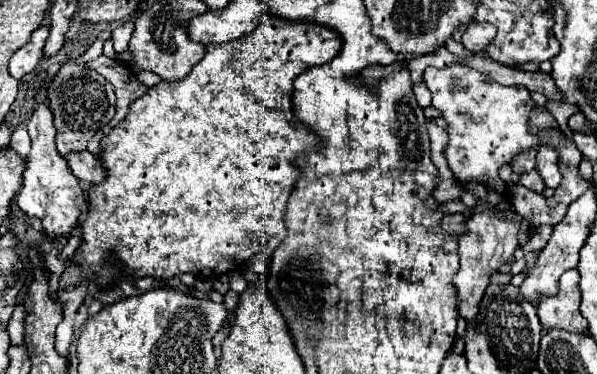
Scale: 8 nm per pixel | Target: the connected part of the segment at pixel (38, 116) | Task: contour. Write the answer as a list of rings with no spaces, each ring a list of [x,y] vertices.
[[[49,100],[39,102],[27,120],[27,132],[31,138],[31,152],[27,156],[27,170],[23,174],[23,188],[19,190],[17,204],[27,216],[35,216],[41,220],[43,230],[49,236],[59,236],[71,232],[71,228],[79,222],[81,208],[85,208],[85,196],[81,182],[73,176],[67,160],[59,154],[55,146],[55,124],[53,112],[49,108]]]

